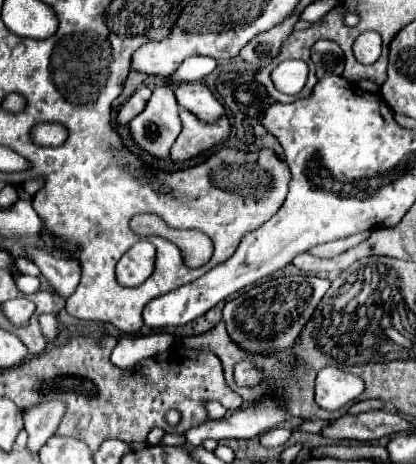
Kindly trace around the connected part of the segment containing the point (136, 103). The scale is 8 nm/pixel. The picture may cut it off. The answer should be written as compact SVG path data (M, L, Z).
M141 88L141 90L137 90L123 106L121 106L121 110L119 110L119 114L117 114L117 124L119 126L125 126L125 124L129 124L137 114L141 114L141 110L145 108L145 104L147 104L147 100L149 100L149 88Z

